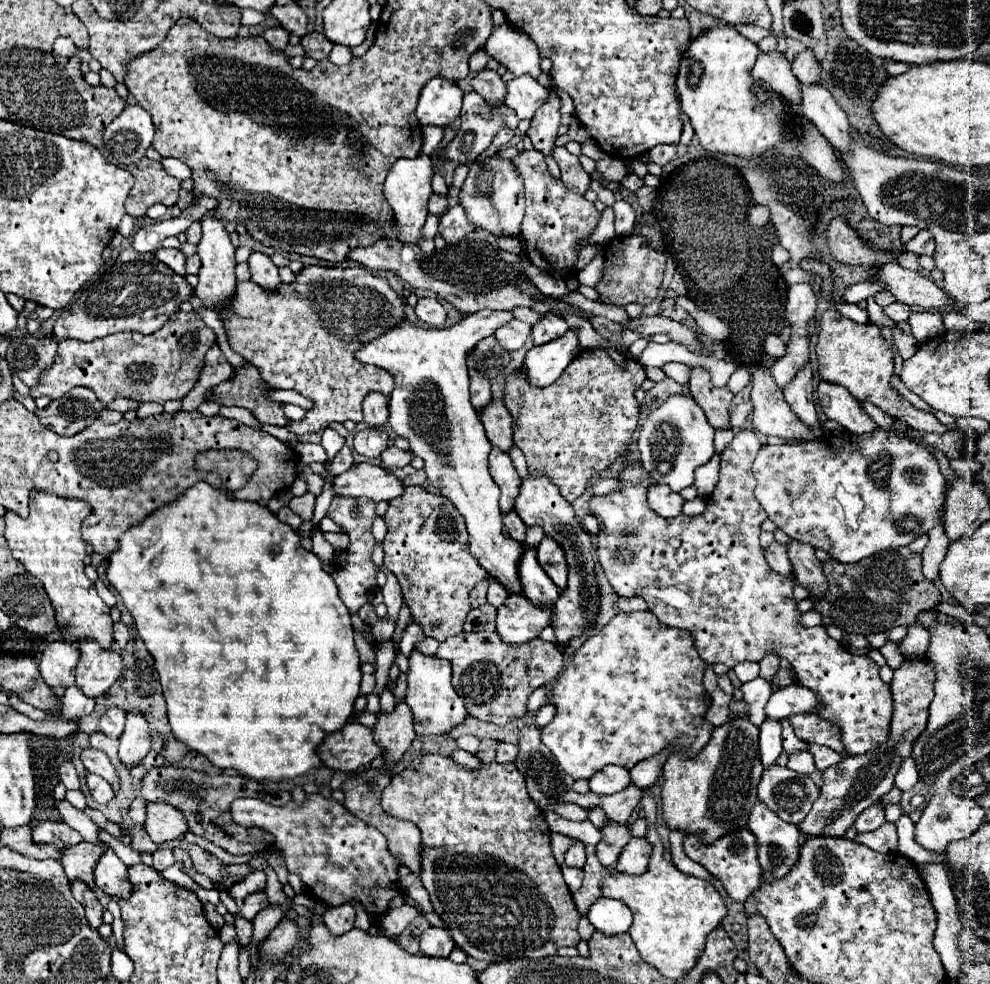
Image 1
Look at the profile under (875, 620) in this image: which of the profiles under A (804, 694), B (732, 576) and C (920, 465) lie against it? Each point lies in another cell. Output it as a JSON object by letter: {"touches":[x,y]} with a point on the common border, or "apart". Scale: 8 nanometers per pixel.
{"A":"apart","B":{"touches":[827,583]},"C":{"touches":[868,556]}}

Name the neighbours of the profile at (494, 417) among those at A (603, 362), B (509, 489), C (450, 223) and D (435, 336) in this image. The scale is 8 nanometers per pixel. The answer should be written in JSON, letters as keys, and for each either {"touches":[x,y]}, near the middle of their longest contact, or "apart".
{"A":{"touches":[512,420]},"B":{"touches":[500,450]},"C":"apart","D":{"touches":[484,430]}}

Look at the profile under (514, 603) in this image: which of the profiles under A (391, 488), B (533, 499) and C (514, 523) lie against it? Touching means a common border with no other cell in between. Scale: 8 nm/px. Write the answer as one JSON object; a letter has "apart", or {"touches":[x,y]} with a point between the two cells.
{"A":"apart","B":{"touches":[551,616]},"C":"apart"}

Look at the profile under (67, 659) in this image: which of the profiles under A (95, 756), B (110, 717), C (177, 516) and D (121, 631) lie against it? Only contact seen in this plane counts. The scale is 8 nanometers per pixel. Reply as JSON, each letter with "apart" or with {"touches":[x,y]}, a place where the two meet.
{"A":"apart","B":"apart","C":"apart","D":"apart"}

